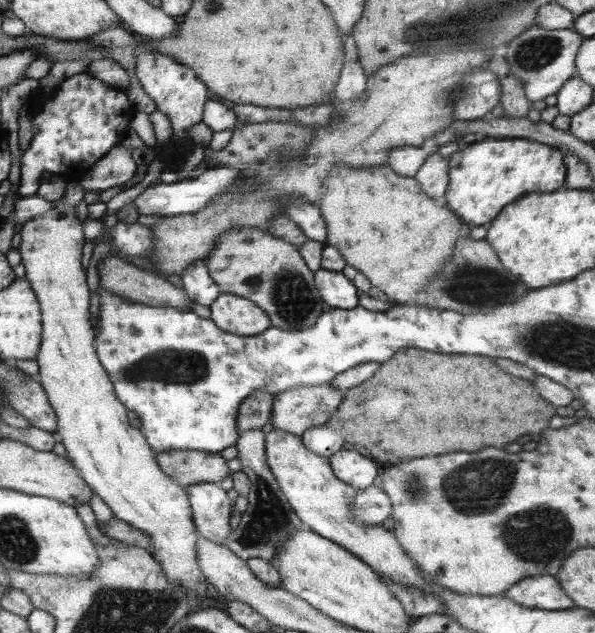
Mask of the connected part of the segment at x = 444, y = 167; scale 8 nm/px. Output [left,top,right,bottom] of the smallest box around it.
[414,152,449,200]

